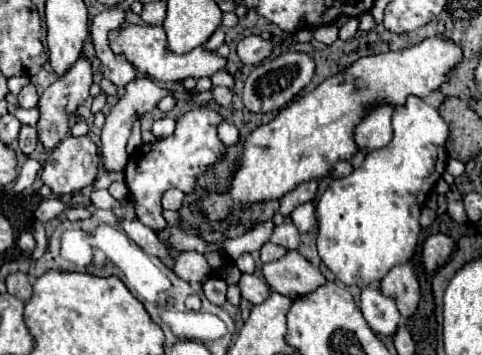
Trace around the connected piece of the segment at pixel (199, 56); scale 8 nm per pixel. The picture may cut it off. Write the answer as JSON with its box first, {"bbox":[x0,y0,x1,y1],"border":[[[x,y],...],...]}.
{"bbox":[109,25,225,83],"border":[[[125,25],[121,29],[115,29],[109,33],[109,47],[115,55],[123,55],[141,75],[147,75],[161,83],[173,83],[177,79],[185,77],[211,77],[219,69],[225,69],[225,59],[221,59],[217,53],[209,53],[203,47],[193,49],[187,55],[175,55],[167,49],[167,37],[163,27],[151,27],[151,25]]]}

